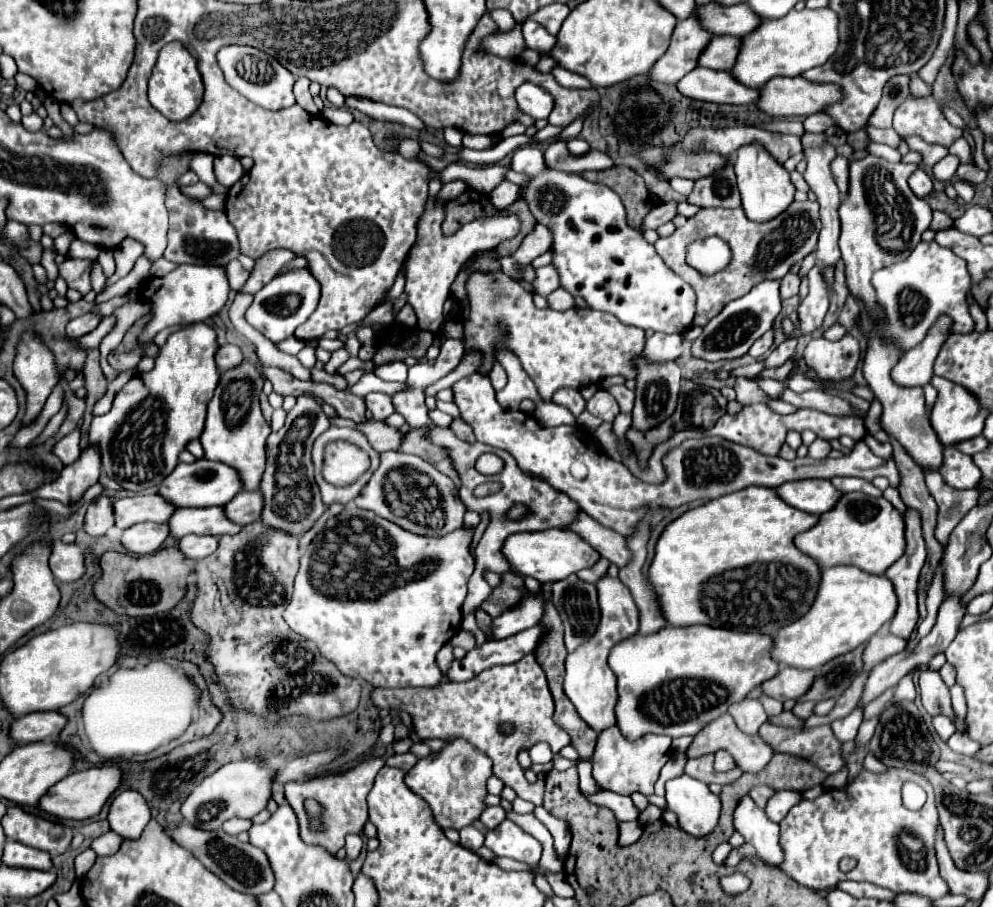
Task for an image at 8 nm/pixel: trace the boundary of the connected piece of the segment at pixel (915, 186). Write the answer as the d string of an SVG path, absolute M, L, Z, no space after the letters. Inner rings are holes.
M916 169L910 175L908 183L910 183L910 189L914 191L914 195L918 195L918 197L926 197L932 191L932 177L924 169Z

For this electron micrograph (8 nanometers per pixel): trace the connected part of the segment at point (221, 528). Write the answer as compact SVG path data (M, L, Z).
M188 507L188 509L176 509L172 519L168 521L170 533L174 537L184 535L232 535L238 533L242 527L232 523L224 507Z

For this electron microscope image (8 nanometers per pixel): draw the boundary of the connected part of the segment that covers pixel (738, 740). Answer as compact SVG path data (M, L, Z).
M728 713L706 725L706 729L698 731L686 755L702 757L720 749L728 751L738 761L741 771L746 773L758 773L774 755L772 747L764 743L760 735L742 733Z

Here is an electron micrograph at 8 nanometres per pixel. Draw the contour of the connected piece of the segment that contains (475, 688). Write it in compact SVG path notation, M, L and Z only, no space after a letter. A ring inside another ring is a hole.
M526 655L524 659L520 659L514 665L506 665L506 667L490 667L484 669L478 677L474 677L472 681L466 683L442 683L438 687L416 687L416 689L374 689L372 691L372 701L378 709L396 709L396 711L406 711L412 715L416 733L420 739L442 739L442 741L450 741L456 737L462 737L464 741L472 743L478 751L482 751L484 755L488 755L494 763L494 775L498 779L502 779L508 787L512 787L516 791L516 795L520 799L532 801L534 805L542 805L542 795L544 795L544 785L532 785L526 781L522 773L522 767L518 763L518 751L522 747L530 749L534 743L538 741L548 741L552 751L558 753L562 747L570 745L570 735L566 735L564 729L560 729L552 715L554 715L554 701L552 701L552 693L548 689L546 683L546 675L542 673L542 667L536 663L534 655ZM500 723L514 723L516 731L512 735L502 735L498 731Z

